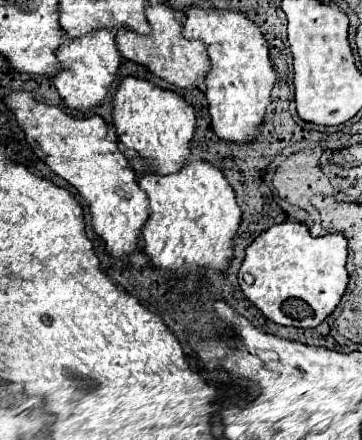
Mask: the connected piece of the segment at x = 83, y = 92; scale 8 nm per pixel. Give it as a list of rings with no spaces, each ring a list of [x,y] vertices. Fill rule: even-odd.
[[[102,29],[102,31],[94,31],[92,35],[84,35],[80,41],[70,41],[68,37],[64,37],[64,43],[58,49],[58,59],[62,71],[54,77],[54,85],[66,107],[86,115],[90,113],[90,109],[102,105],[110,87],[116,85],[122,55],[116,49],[114,33]]]

